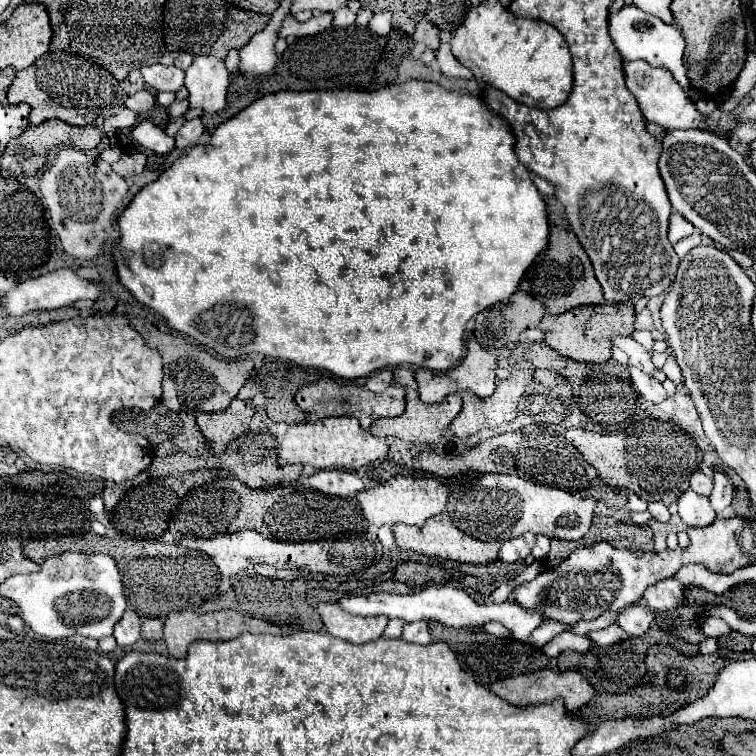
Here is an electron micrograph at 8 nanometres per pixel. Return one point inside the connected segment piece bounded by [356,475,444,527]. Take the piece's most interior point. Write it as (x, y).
(390, 503)

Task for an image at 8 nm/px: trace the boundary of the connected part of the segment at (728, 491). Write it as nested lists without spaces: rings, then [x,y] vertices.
[[[716,471],[714,473],[714,489],[710,493],[710,503],[712,503],[714,511],[720,513],[722,509],[726,509],[730,505],[730,501],[732,501],[732,489],[734,487],[730,485],[728,475],[724,471]]]

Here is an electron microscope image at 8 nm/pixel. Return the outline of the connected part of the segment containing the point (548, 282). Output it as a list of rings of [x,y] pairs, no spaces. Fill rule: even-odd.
[[[546,197],[546,211],[548,211],[548,225],[550,225],[548,247],[528,267],[518,289],[524,293],[530,293],[534,299],[538,299],[546,307],[546,311],[552,315],[560,315],[560,313],[580,307],[580,305],[604,303],[602,287],[594,277],[588,255],[584,253],[576,235],[572,233],[572,229],[568,225],[564,207],[558,203],[556,197]]]

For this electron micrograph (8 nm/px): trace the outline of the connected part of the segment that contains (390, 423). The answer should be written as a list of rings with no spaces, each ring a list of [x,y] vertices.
[[[406,389],[406,409],[400,417],[394,419],[378,419],[372,423],[370,433],[374,437],[398,437],[404,441],[414,441],[414,443],[426,443],[426,441],[438,441],[442,437],[442,431],[452,423],[452,419],[460,413],[462,409],[462,397],[460,393],[452,393],[448,395],[442,403],[434,403],[434,405],[426,405],[420,401],[418,393],[414,389]]]

